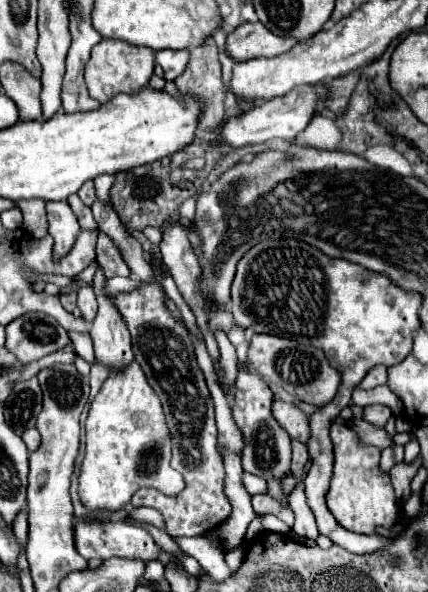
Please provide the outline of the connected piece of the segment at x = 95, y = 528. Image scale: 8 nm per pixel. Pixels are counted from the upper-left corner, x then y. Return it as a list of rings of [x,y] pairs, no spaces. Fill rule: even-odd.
[[[78,522],[76,524],[76,550],[86,560],[90,560],[90,558],[100,558],[100,560],[134,558],[134,560],[142,560],[146,564],[150,560],[160,560],[164,568],[168,564],[176,564],[178,568],[182,568],[182,562],[174,554],[164,552],[142,526],[134,526],[134,524],[126,524],[126,522],[94,522],[94,524]]]

